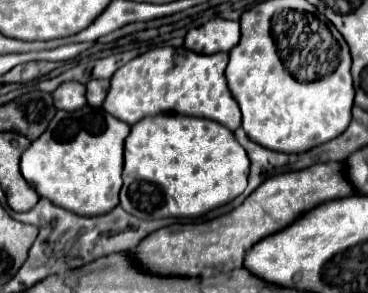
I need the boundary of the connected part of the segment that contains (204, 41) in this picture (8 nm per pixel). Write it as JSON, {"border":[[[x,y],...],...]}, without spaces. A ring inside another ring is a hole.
{"border":[[[212,19],[202,27],[190,29],[184,47],[194,53],[210,55],[218,51],[228,53],[232,47],[236,47],[238,41],[240,41],[240,27],[236,21]]]}

